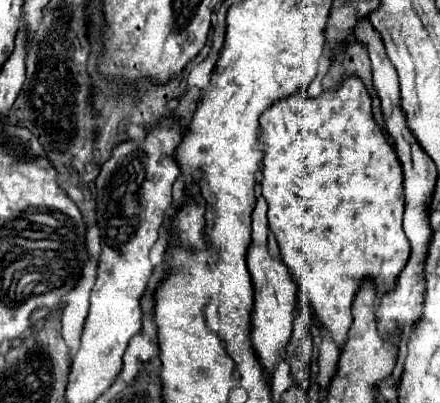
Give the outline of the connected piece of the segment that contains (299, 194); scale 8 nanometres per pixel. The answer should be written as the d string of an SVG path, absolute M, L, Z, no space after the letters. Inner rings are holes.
M357 76L343 78L337 90L323 92L317 98L293 94L289 98L281 98L275 104L271 104L261 116L261 144L263 144L263 154L265 154L263 156L261 194L269 204L269 212L267 212L269 230L277 238L279 248L281 248L281 258L283 258L285 266L289 266L297 284L297 299L300 300L297 301L297 308L311 306L313 312L317 314L317 320L331 332L335 344L343 346L345 338L347 338L347 330L351 326L351 304L353 304L353 298L355 298L363 278L367 278L367 276L373 278L377 282L377 290L387 292L395 286L395 278L405 268L407 258L409 258L409 240L407 240L403 226L401 226L401 222L403 222L403 170L401 170L401 164L397 160L397 154L391 148L391 144L387 142L383 128L375 122L373 108L371 108L371 96L369 96L365 84Z

